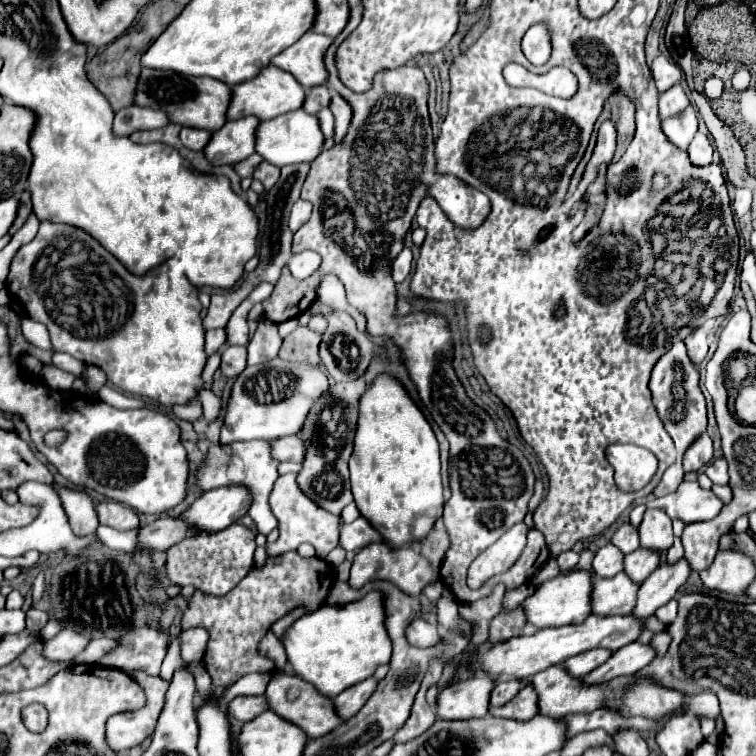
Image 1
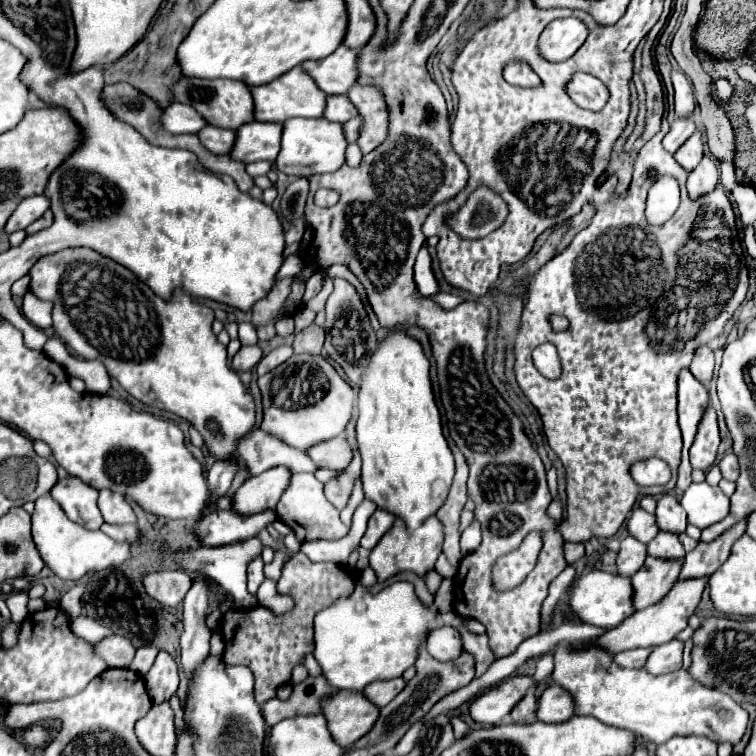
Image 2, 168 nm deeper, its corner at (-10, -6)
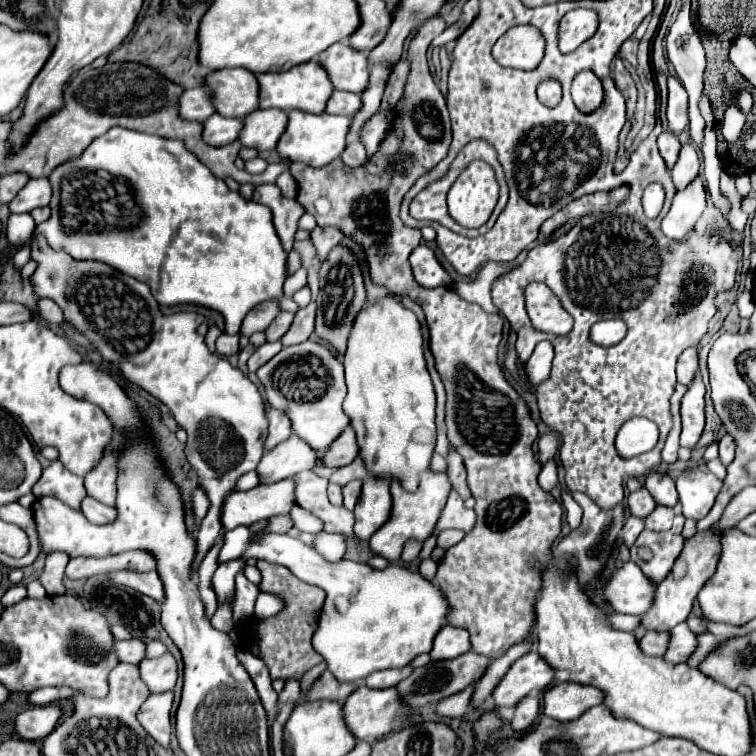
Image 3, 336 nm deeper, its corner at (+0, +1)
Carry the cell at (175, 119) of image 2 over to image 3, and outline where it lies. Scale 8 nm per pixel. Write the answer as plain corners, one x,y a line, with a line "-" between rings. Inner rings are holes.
206,87
186,89
178,101
178,113
182,119
204,123
214,113
210,103
210,91

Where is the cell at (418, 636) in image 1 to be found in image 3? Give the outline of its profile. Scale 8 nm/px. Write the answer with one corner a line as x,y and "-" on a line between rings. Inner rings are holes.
444,625
434,637
434,645
430,649
430,657
434,661
438,661
438,659
454,659
454,657
466,653
468,649
470,649
468,631
460,629
460,627

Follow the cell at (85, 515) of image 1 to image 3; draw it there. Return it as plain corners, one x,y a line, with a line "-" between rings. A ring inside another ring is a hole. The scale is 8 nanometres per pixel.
52,461
52,465
44,469
40,481
34,485
34,495
52,495
62,503
72,505
72,509
80,509
82,497
86,497
86,487
82,477
70,473
60,461

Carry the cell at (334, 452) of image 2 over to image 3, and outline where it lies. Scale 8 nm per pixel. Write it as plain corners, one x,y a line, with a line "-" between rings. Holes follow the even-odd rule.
346,427
338,439
334,439
334,445
326,449
326,453
320,457
324,467
344,467
348,465
354,457
358,455
358,445
356,445
356,435
352,427

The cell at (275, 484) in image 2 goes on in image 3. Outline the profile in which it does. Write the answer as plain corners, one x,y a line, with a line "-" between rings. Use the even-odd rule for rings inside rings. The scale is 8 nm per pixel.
292,435
288,441
264,453
264,457
256,467
256,473
258,473
260,485
266,485
266,483
292,477
304,469
312,469
316,461
318,457
314,449
310,449
302,439

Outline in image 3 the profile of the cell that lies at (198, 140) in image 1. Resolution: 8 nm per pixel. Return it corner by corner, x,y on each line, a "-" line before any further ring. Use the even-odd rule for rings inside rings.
214,113
206,123
204,123
204,131
202,131
202,139
210,145
226,145
236,141
238,133
242,131
242,121
240,119
226,119
218,113

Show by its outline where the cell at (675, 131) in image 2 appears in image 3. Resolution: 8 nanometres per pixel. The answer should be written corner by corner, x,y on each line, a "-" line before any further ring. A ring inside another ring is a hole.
666,131
666,133
660,133
658,137
658,149
660,149
660,155
664,157
668,169
676,163
676,157
678,157
678,151
680,151
680,141
674,133

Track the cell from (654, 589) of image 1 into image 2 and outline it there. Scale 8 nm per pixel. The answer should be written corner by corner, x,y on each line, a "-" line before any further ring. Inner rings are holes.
742,518
732,528
728,528
724,534
720,534
716,540
698,542
698,546
686,554
686,562
680,572
680,578
714,574
730,556
732,544
746,532
746,524
748,524
748,518

